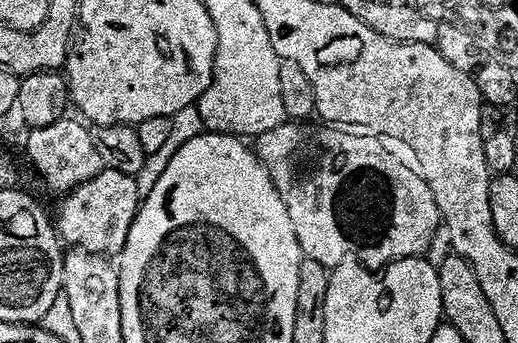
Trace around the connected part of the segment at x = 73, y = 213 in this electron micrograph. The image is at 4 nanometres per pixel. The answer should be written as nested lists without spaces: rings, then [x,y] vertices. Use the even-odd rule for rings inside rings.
[[[100,171],[98,177],[67,192],[60,203],[60,212],[54,215],[56,234],[61,244],[70,246],[86,255],[119,256],[130,237],[136,215],[140,211],[142,196],[138,193],[136,176],[109,171]]]

